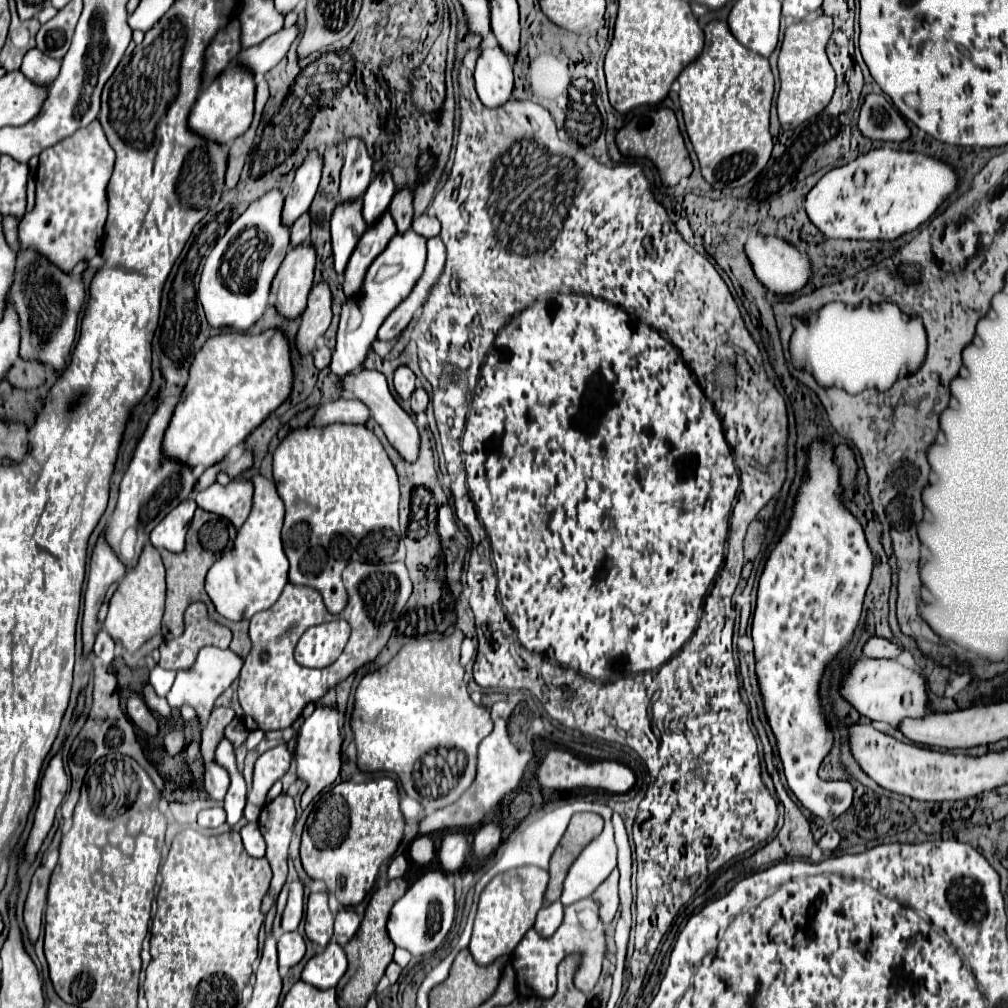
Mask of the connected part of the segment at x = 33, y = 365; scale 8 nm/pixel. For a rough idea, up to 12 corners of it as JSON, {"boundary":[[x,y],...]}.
{"boundary":[[19,358],[7,378],[19,388],[45,382],[45,364]]}

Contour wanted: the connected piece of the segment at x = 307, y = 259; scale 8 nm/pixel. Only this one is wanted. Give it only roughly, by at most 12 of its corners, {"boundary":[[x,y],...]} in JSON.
{"boundary":[[315,250],[287,252],[271,286],[279,316],[303,314]]}

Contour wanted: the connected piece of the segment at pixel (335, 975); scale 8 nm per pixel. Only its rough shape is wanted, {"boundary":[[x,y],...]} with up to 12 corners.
{"boundary":[[337,942],[315,954],[301,980],[333,988],[347,970]]}

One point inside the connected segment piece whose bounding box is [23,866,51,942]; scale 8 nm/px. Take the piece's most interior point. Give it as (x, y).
(35, 906)

